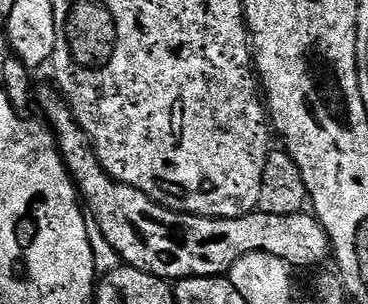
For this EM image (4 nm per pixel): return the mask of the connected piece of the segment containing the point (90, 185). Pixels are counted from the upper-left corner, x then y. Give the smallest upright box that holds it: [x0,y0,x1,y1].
[48,102,331,281]

